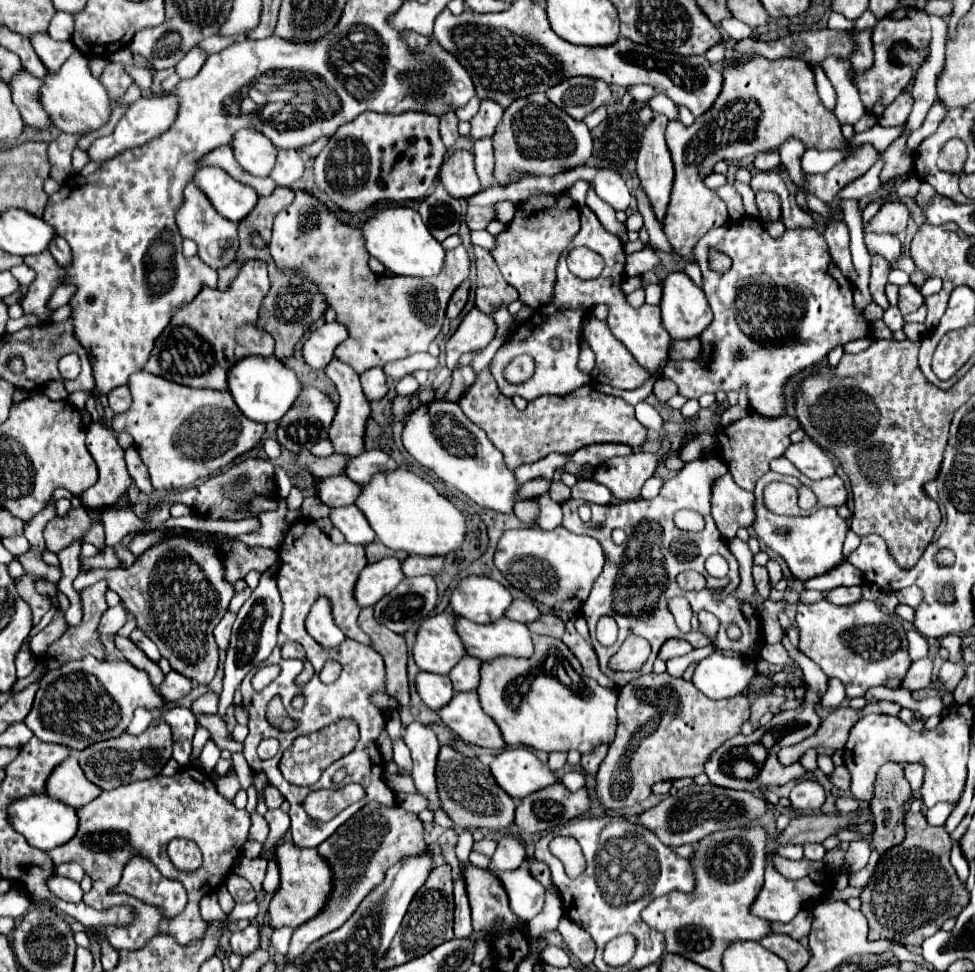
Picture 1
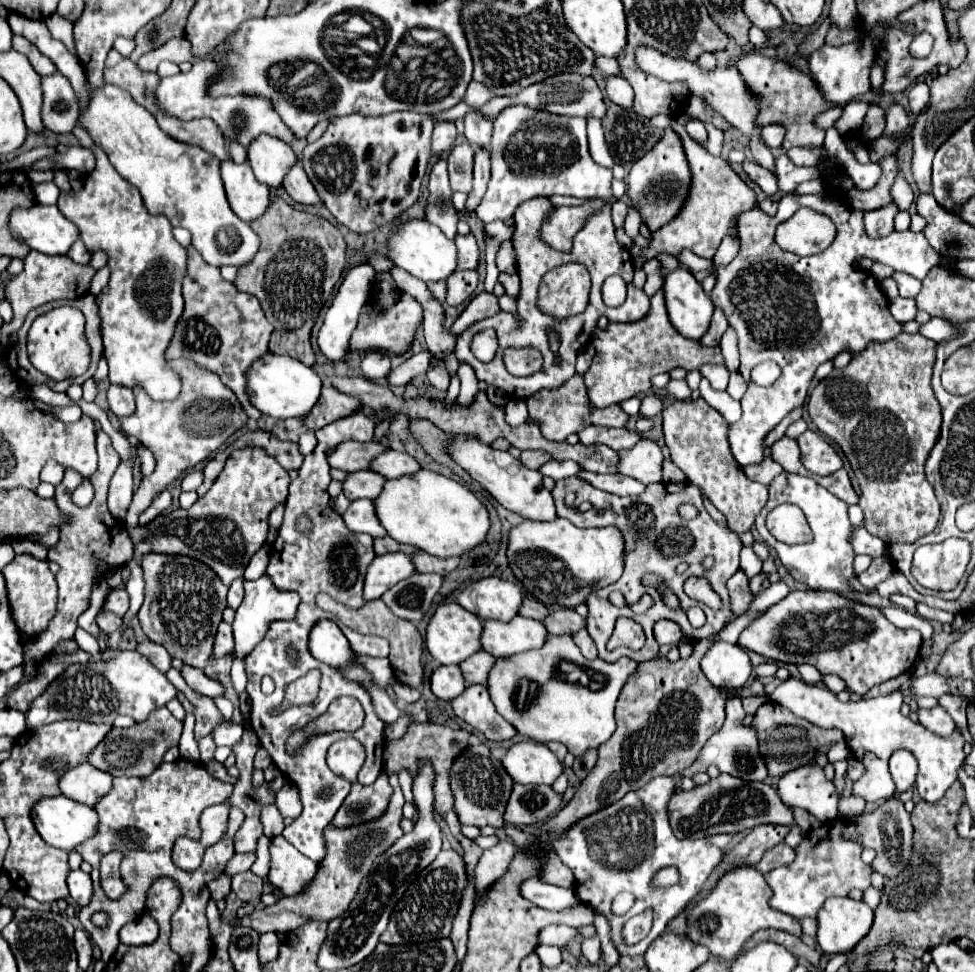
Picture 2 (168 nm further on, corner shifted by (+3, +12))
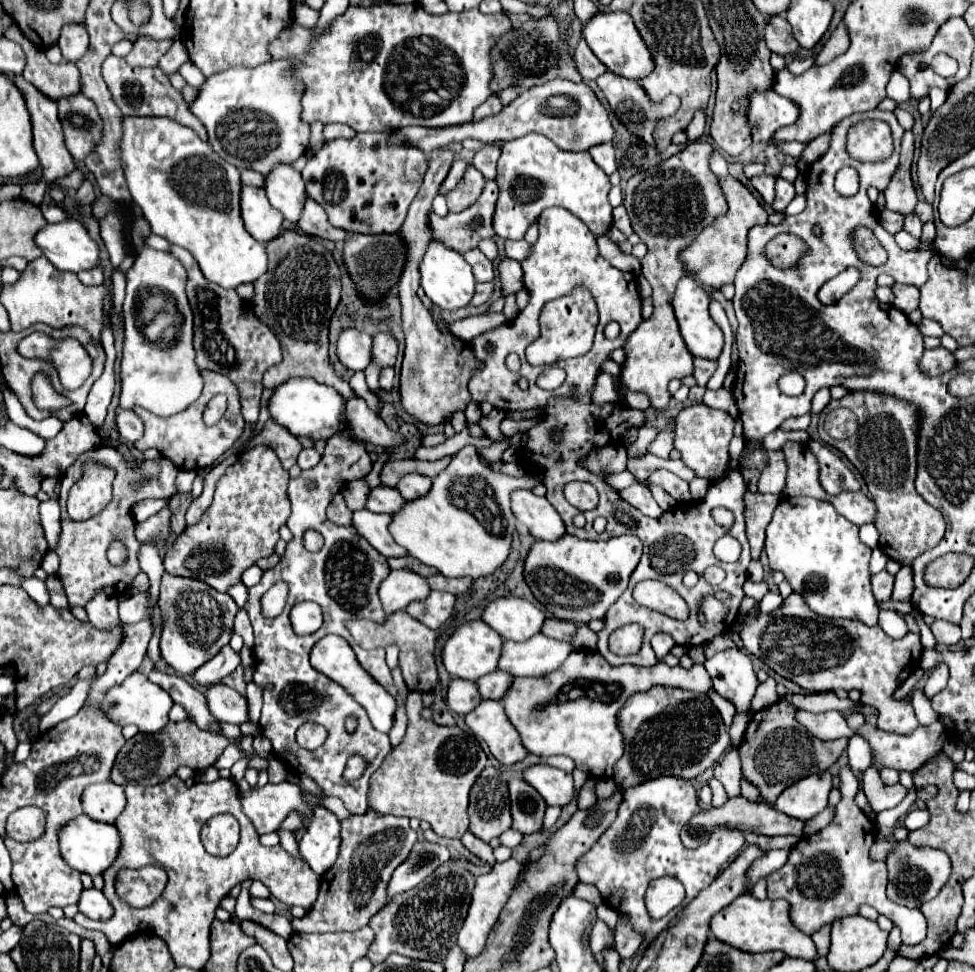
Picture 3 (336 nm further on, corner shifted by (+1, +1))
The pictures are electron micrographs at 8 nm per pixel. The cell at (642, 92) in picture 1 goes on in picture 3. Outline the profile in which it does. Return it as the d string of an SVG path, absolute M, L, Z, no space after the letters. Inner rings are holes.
M580 39L580 43L576 45L576 49L574 49L574 59L576 59L576 63L578 63L580 75L582 75L586 81L598 79L598 77L606 71L606 67L604 67L604 65L596 59L596 55L588 49L588 45L586 45L584 39Z

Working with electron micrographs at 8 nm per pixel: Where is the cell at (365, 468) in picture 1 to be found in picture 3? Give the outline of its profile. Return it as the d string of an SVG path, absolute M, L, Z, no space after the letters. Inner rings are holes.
M408 473L398 481L396 489L400 489L400 495L406 501L410 501L410 499L416 499L416 497L422 497L424 493L428 493L430 485L432 485L430 477L424 477L420 473Z

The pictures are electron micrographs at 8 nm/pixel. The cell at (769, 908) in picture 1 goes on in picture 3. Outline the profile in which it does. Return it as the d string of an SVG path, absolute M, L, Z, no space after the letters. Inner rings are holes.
M844 765L838 773L842 801L836 805L834 821L822 831L800 839L786 861L786 865L768 875L768 897L786 899L790 903L790 915L794 925L806 933L814 935L824 925L834 919L856 915L862 903L872 905L880 915L886 915L902 929L902 941L906 945L916 945L926 937L926 919L920 909L910 909L898 903L892 903L886 897L886 865L884 861L872 863L868 859L868 849L874 843L874 823L868 815L854 803L854 795L860 789L858 779L854 777L850 765ZM806 865L806 877L800 879L800 867Z

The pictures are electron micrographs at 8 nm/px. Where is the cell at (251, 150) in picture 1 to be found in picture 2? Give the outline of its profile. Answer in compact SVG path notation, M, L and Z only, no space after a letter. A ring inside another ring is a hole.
M262 134L248 148L250 166L258 182L268 188L282 188L282 182L290 168L296 164L296 154L280 138Z

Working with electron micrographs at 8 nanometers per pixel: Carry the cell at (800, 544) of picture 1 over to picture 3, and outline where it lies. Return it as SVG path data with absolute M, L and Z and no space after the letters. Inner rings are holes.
M782 497L766 529L766 553L770 559L770 567L774 571L784 573L786 581L792 585L796 593L804 595L812 611L826 617L858 619L866 625L878 623L880 609L872 595L870 573L868 573L868 561L872 549L858 539L858 525L846 521L846 517L842 517L828 501L818 501L814 497Z

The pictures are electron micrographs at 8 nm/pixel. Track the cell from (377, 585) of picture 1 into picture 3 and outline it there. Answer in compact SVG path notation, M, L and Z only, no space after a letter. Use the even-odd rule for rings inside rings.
M400 569L400 571L390 571L390 575L380 583L378 595L384 607L384 613L394 613L398 609L406 609L406 605L414 599L424 599L428 597L430 589L424 577Z

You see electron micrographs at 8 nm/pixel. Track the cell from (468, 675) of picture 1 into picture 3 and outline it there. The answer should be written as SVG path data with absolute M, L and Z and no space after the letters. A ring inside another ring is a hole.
M496 669L496 671L484 675L484 677L480 677L480 679L476 681L480 695L482 695L484 699L496 699L496 701L502 699L502 695L504 695L506 689L510 687L510 683L512 683L512 675L500 671L500 669Z

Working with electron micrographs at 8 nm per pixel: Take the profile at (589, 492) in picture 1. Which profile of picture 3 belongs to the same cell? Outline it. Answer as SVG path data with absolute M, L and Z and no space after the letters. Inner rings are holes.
M636 483L636 485L630 485L630 487L622 489L622 491L618 491L618 495L620 495L624 501L628 501L632 507L640 509L640 511L642 511L644 515L648 515L648 517L660 517L660 513L664 513L664 511L658 507L658 503L654 501L650 489L644 487L644 485L638 485L638 483Z

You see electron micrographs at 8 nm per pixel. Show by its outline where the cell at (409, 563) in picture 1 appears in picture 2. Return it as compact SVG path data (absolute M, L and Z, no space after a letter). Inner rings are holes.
M418 552L416 556L412 556L412 562L414 562L414 566L416 566L416 572L422 572L422 574L434 572L434 574L446 576L446 574L450 574L450 572L458 566L460 558L442 560L442 558L430 556L430 554L426 554L426 552Z

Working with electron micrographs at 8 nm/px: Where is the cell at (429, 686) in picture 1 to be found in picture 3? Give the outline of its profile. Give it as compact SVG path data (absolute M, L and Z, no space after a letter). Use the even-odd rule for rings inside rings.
M450 679L448 683L448 693L446 693L446 703L448 707L458 713L466 715L470 713L478 703L482 701L476 685L466 679Z

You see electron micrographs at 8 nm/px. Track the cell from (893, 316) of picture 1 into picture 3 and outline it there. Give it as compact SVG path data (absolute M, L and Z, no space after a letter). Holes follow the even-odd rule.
M922 319L918 329L920 329L922 335L932 335L932 337L942 337L944 335L944 329L936 321L930 321L930 319Z

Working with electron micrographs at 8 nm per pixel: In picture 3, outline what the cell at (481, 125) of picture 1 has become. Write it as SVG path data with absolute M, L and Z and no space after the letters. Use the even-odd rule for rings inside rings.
M486 145L482 147L476 155L474 155L474 165L476 169L486 177L486 179L494 179L496 177L496 161L500 157L500 149L494 145Z

